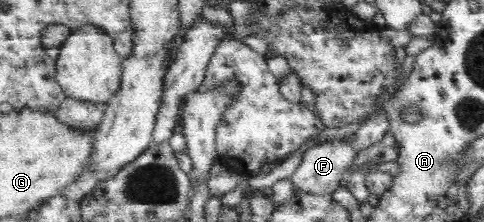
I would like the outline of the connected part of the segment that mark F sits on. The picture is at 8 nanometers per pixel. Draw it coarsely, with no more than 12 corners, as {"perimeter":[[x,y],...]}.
{"perimeter":[[311,147],[290,176],[295,195],[332,195],[354,148]]}

